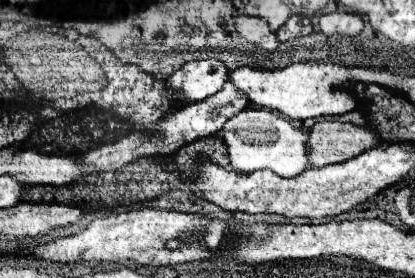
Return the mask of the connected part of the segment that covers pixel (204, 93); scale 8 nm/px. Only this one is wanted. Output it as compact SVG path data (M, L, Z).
M197 60L187 62L183 68L179 68L173 76L165 78L167 82L167 94L181 92L183 102L199 102L223 88L227 82L229 68L219 60Z

